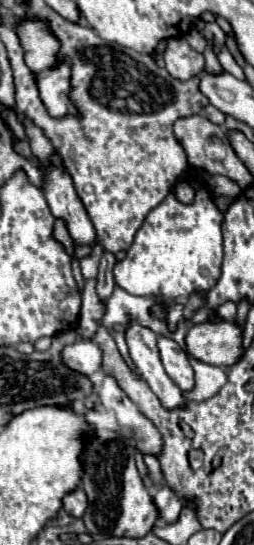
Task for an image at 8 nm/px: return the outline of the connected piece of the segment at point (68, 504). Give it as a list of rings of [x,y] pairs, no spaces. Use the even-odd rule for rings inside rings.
[[[79,487],[75,491],[71,491],[65,499],[63,499],[63,509],[71,515],[71,517],[83,517],[85,509],[87,509],[87,495],[85,491]]]

